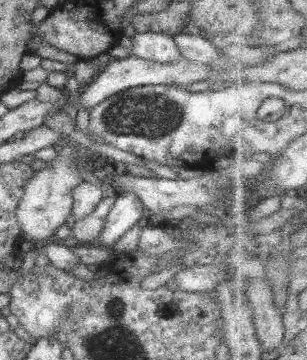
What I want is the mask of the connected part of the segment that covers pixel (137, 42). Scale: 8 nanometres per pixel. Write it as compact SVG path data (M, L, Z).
M136 32L130 40L130 54L137 60L165 64L181 58L172 36L159 32Z

